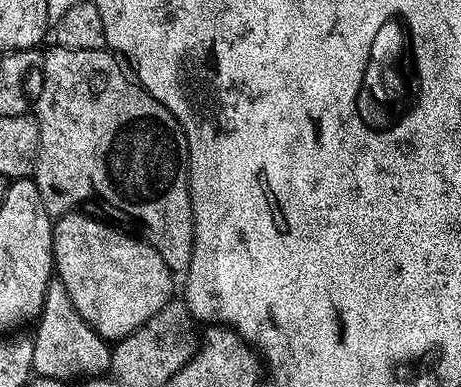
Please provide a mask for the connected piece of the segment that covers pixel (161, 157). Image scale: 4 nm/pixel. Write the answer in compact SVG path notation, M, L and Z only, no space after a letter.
M51 47L52 50L42 60L42 89L38 92L38 101L34 104L33 115L38 122L38 155L34 157L32 179L38 187L38 193L47 212L51 214L65 214L77 209L78 204L86 204L91 200L94 204L102 204L106 212L111 212L118 220L127 220L133 231L150 247L156 249L160 258L171 270L182 270L189 265L190 251L194 248L194 215L190 205L190 169L188 167L188 149L186 141L178 127L173 114L158 100L152 99L141 87L129 84L122 76L109 72L102 65L97 51L70 51L67 48Z

